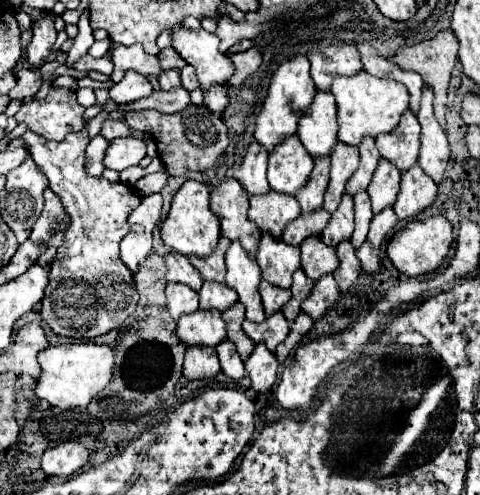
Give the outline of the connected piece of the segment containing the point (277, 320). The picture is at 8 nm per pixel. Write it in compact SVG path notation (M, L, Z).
M277 312L269 316L263 324L255 324L245 318L243 322L243 332L255 340L255 342L265 342L269 350L275 350L277 344L281 344L289 332L289 322L285 320L283 312Z

